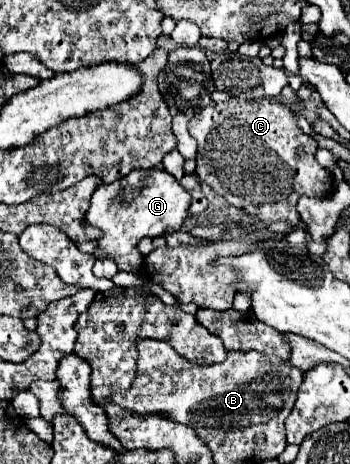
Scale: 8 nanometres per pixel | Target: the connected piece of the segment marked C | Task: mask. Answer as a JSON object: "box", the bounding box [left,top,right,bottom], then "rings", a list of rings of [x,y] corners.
{"box":[189,99,333,233],"rings":[[[229,99],[209,103],[189,121],[189,133],[199,143],[197,177],[231,205],[253,215],[275,233],[289,233],[299,223],[301,217],[295,207],[299,197],[327,197],[333,193],[333,179],[329,177],[329,171],[315,159],[317,143],[299,129],[293,111],[281,99]]]}

